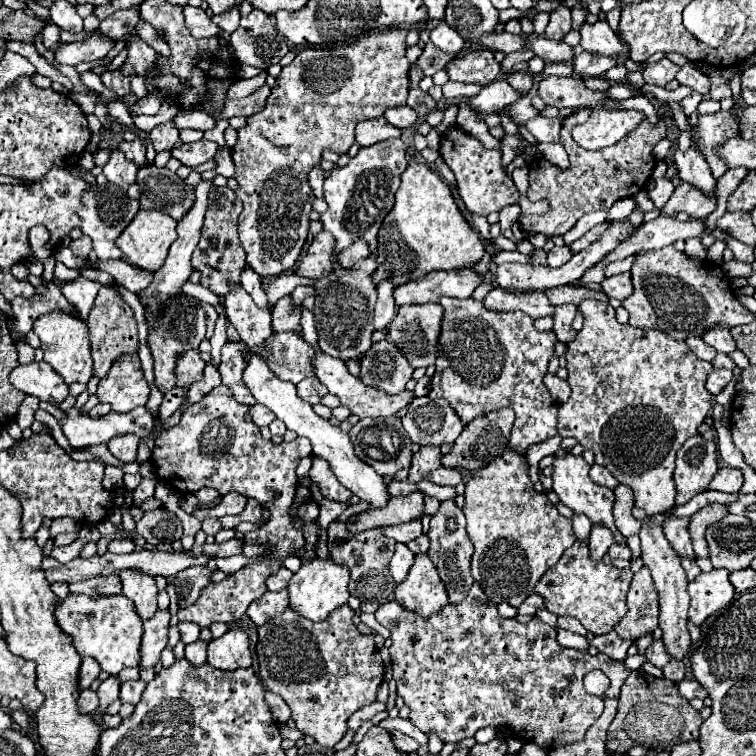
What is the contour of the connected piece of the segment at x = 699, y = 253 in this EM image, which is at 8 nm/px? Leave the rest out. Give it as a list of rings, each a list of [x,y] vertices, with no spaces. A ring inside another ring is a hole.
[[[688,238],[686,240],[686,250],[684,250],[690,258],[698,258],[698,260],[704,260],[706,258],[706,248],[702,246],[702,240],[700,238]]]

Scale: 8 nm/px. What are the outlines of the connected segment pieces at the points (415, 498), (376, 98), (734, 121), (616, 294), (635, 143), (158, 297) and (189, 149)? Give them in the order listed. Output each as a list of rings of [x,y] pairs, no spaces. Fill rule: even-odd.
[[[412,492],[408,496],[398,496],[388,500],[386,506],[378,508],[378,510],[368,510],[362,512],[358,516],[358,520],[354,524],[350,524],[348,532],[364,532],[368,528],[384,528],[384,526],[392,526],[392,524],[400,524],[400,522],[408,522],[414,520],[422,514],[424,510],[424,494],[422,492]]]
[[[388,28],[364,36],[348,46],[320,46],[306,48],[296,54],[290,66],[284,66],[276,78],[276,86],[268,96],[264,110],[248,118],[248,126],[238,130],[238,142],[232,148],[232,158],[236,164],[236,196],[242,200],[244,210],[240,214],[238,234],[240,244],[246,250],[246,264],[262,278],[278,276],[290,272],[302,252],[308,238],[308,224],[312,212],[314,192],[306,180],[312,164],[320,164],[322,150],[332,148],[334,152],[348,152],[354,144],[354,128],[360,120],[380,118],[384,108],[394,108],[406,104],[408,96],[408,70],[410,62],[406,58],[406,34],[404,28]]]
[[[716,112],[716,114],[700,114],[698,124],[694,126],[694,142],[698,150],[704,154],[712,176],[716,180],[728,170],[726,162],[718,156],[720,144],[724,144],[728,138],[738,136],[738,116],[732,112]]]
[[[624,272],[624,274],[616,274],[612,278],[606,278],[602,282],[602,290],[606,292],[608,298],[616,298],[616,300],[624,300],[632,294],[632,278],[630,278],[630,272]]]
[[[574,112],[572,116],[562,120],[560,142],[570,156],[570,168],[566,172],[550,166],[550,162],[546,162],[544,158],[534,158],[530,162],[528,198],[532,202],[548,200],[550,210],[540,216],[520,218],[522,230],[526,234],[540,232],[546,238],[564,236],[578,222],[578,218],[584,216],[586,212],[608,210],[616,200],[630,198],[630,196],[638,194],[638,190],[644,188],[646,182],[650,180],[654,164],[656,164],[652,148],[656,146],[658,140],[662,140],[666,136],[664,120],[660,120],[656,126],[652,126],[648,120],[644,120],[644,124],[640,124],[640,128],[630,132],[624,140],[620,140],[614,146],[608,146],[606,150],[596,150],[596,152],[588,152],[588,150],[580,148],[578,144],[574,144],[572,136],[570,136],[572,128],[576,124],[582,124],[584,120],[588,120],[588,112]]]
[[[200,180],[198,182],[198,186],[194,188],[194,196],[196,196],[194,204],[178,222],[178,228],[176,228],[178,230],[178,238],[170,246],[170,252],[168,252],[168,258],[166,258],[164,266],[154,272],[154,278],[152,278],[150,286],[138,294],[140,300],[146,302],[146,304],[152,304],[152,308],[160,308],[160,302],[164,302],[164,300],[172,298],[174,294],[178,294],[182,284],[190,278],[190,274],[192,274],[190,258],[192,258],[192,252],[194,252],[194,248],[196,248],[196,244],[200,240],[200,228],[202,228],[202,222],[204,222],[204,214],[208,210],[208,194],[212,192],[212,188],[214,188],[214,184],[210,180]]]
[[[202,138],[202,140],[198,140],[198,142],[182,144],[182,146],[178,146],[178,148],[172,148],[170,154],[172,154],[172,158],[180,160],[184,166],[194,168],[194,166],[198,166],[198,164],[214,158],[216,150],[218,150],[216,142],[210,142],[210,140],[204,140],[204,138]]]

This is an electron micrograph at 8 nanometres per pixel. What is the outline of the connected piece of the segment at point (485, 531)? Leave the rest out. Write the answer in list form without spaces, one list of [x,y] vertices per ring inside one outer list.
[[[506,448],[502,456],[470,476],[464,514],[468,520],[466,530],[474,544],[472,576],[496,604],[506,600],[518,608],[532,594],[542,574],[576,542],[570,518],[564,518],[546,494],[534,490],[528,464],[512,448]]]

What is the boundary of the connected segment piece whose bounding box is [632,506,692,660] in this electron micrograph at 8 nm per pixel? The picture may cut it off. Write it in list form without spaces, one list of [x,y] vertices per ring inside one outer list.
[[[632,508],[632,516],[636,520],[640,520],[642,524],[642,530],[640,530],[640,540],[642,540],[642,562],[644,566],[650,568],[652,572],[652,580],[654,580],[654,586],[658,590],[658,596],[660,596],[660,628],[662,628],[662,640],[666,644],[666,650],[672,658],[678,658],[682,660],[688,652],[690,652],[690,634],[688,634],[688,628],[686,628],[686,620],[688,620],[688,604],[690,604],[690,596],[686,592],[686,586],[688,586],[688,580],[686,580],[686,572],[684,568],[680,566],[680,558],[676,554],[676,550],[670,546],[670,542],[666,540],[664,532],[662,532],[662,526],[654,524],[652,522],[652,516],[648,516],[646,512],[642,512],[640,508]]]

